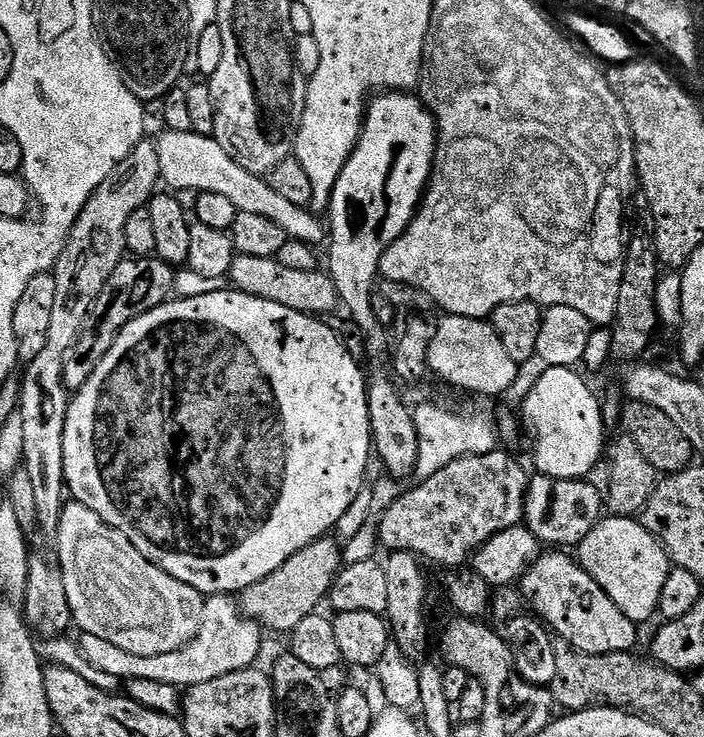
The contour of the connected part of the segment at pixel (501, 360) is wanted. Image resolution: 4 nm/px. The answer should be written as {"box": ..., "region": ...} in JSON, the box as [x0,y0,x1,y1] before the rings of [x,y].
{"box":[428,316,522,396],"region":[[[465,316],[443,317],[444,321],[435,325],[429,348],[428,371],[433,377],[445,380],[452,388],[473,392],[476,396],[500,396],[516,384],[522,372],[521,365],[510,358],[502,338],[488,320],[475,320]]]}

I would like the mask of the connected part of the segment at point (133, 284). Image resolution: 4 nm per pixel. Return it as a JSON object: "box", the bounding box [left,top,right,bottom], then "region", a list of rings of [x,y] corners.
{"box":[79,258,176,366],"region":[[[125,258],[118,270],[114,270],[108,283],[107,291],[110,296],[112,292],[112,301],[100,320],[100,329],[97,330],[96,337],[84,349],[79,349],[81,362],[88,364],[87,366],[96,365],[110,350],[110,346],[114,346],[118,334],[127,324],[165,303],[173,295],[172,287],[176,284],[176,276],[172,272],[175,272],[173,265],[159,258]]]}

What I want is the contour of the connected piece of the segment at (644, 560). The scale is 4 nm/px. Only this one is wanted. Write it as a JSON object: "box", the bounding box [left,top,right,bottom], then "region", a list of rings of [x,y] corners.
{"box":[578,515,670,626],"region":[[[605,515],[579,544],[578,559],[590,574],[590,578],[594,578],[594,582],[598,582],[598,586],[602,586],[606,594],[610,594],[614,606],[618,606],[618,610],[622,610],[622,614],[626,614],[626,618],[633,620],[637,626],[643,625],[643,620],[657,615],[662,598],[662,586],[666,586],[666,578],[670,571],[670,561],[668,551],[660,545],[660,541],[654,534],[646,531],[639,519],[630,516]]]}

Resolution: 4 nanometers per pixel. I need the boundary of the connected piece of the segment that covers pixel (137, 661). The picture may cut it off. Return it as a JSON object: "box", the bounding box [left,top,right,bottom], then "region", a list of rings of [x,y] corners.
{"box":[78,595,261,690],"region":[[[231,595],[210,596],[204,601],[204,622],[200,633],[189,644],[170,654],[139,656],[114,646],[112,640],[98,638],[95,631],[88,630],[78,643],[84,656],[98,670],[115,672],[124,682],[130,680],[149,680],[150,682],[170,682],[170,686],[187,690],[202,682],[222,678],[222,674],[234,674],[234,670],[251,668],[260,656],[261,625],[244,615],[241,605],[236,604]]]}

